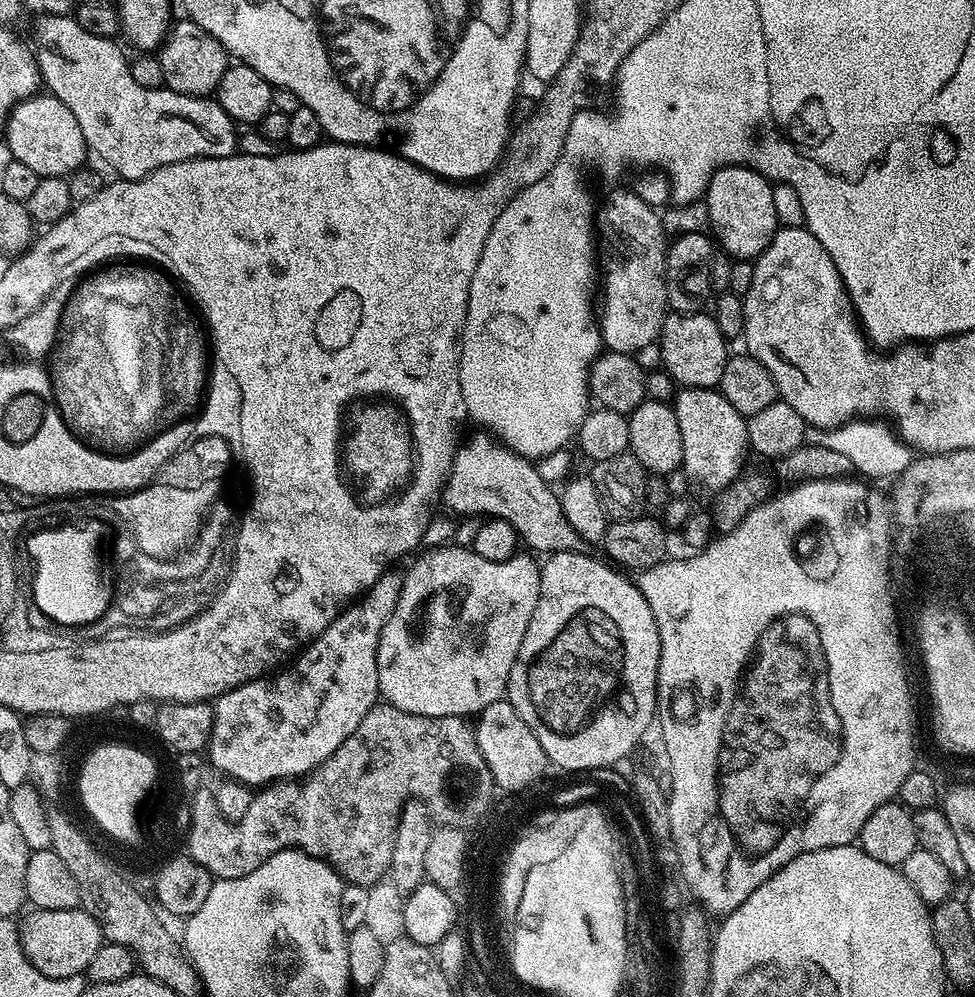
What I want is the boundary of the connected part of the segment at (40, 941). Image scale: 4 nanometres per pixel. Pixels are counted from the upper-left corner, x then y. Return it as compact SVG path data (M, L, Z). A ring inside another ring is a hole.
M77 906L70 910L38 908L29 913L24 921L19 921L18 927L22 950L32 965L50 978L70 978L85 973L90 958L94 958L100 945L105 943L98 922L94 922L89 912Z

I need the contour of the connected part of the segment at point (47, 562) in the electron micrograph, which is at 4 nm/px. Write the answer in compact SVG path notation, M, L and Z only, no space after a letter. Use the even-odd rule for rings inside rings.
M98 523L93 529L62 530L61 532L45 533L32 540L32 553L35 553L36 571L34 601L39 601L41 608L56 614L56 620L92 620L98 618L104 608L105 596L101 589L100 579L96 573L96 551L98 538L104 529L103 523Z

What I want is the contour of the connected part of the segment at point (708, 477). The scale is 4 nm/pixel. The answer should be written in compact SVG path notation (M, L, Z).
M684 388L674 396L678 430L682 434L684 463L682 470L693 485L701 484L709 494L721 492L741 475L744 452L749 451L748 421L726 402L719 390Z

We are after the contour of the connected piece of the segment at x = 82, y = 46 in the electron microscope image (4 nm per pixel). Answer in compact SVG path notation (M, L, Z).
M41 15L36 24L36 62L40 66L42 84L51 95L57 96L78 118L82 126L82 138L86 138L89 153L105 160L122 180L140 180L162 166L177 164L183 160L199 160L205 156L222 158L238 152L238 125L222 110L215 99L183 96L164 86L158 89L144 89L134 80L129 57L124 57L115 39L98 38L82 26L71 15Z

